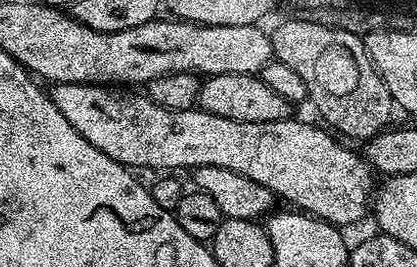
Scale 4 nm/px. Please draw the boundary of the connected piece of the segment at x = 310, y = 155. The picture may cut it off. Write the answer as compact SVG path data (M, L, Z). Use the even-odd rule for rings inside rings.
M57 83L49 91L51 100L56 104L56 108L64 116L64 120L68 120L68 124L72 124L72 128L76 128L76 132L80 132L80 136L84 140L88 140L88 144L92 144L92 148L100 148L100 152L104 152L104 156L112 156L112 160L116 160L122 166L127 168L135 168L134 166L147 166L150 170L158 170L154 172L178 172L174 170L186 170L197 168L200 166L215 166L216 168L228 168L232 172L240 172L240 176L248 176L248 180L256 180L256 184L264 184L264 188L268 188L274 194L275 199L284 201L293 209L307 214L313 214L315 218L322 218L326 222L339 228L347 228L353 222L358 222L362 217L367 217L368 211L372 206L372 195L376 190L375 171L371 170L370 165L366 162L365 157L361 153L358 154L354 150L349 150L346 146L341 146L337 142L339 139L335 137L329 129L323 128L321 125L309 126L306 122L297 122L294 116L287 116L276 120L275 122L265 122L264 124L256 124L255 122L237 122L236 120L228 120L224 116L212 116L208 112L199 110L169 110L168 108L160 108L160 104L156 104L151 98L147 98L145 93L135 92L130 88L115 88L109 86L93 86L92 84L64 84Z

